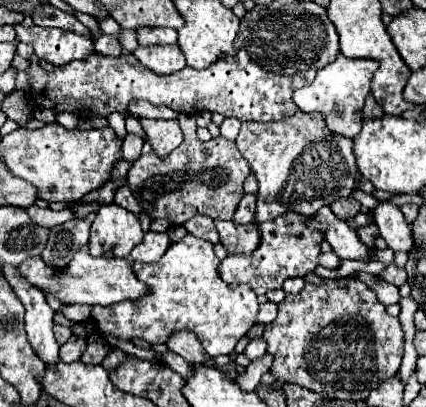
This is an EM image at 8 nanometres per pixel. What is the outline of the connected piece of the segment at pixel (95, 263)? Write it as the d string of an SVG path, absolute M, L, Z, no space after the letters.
M80 249L74 253L74 259L64 267L52 267L42 257L30 257L22 265L18 265L18 271L22 279L26 279L30 285L38 287L44 293L52 293L64 303L82 303L82 305L114 305L124 299L138 299L142 293L146 293L146 285L136 279L132 265L128 259L102 259L92 257L88 249Z

